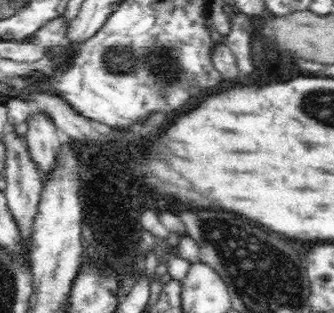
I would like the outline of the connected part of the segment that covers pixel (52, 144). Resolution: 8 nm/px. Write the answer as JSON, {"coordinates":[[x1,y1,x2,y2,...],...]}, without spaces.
{"coordinates":[[45,113,31,116,26,123,25,140,31,159,41,172,47,175,55,169,57,152,63,144,64,137,55,127,53,119]]}

